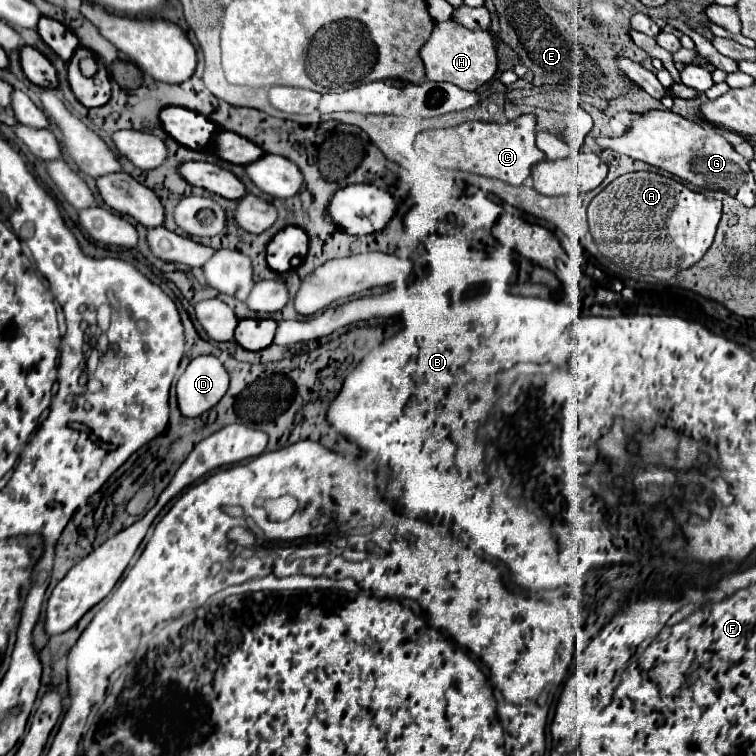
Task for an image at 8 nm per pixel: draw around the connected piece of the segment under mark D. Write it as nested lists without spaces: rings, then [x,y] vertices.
[[[216,356],[194,358],[178,380],[178,406],[188,418],[210,410],[228,390],[228,372]]]

